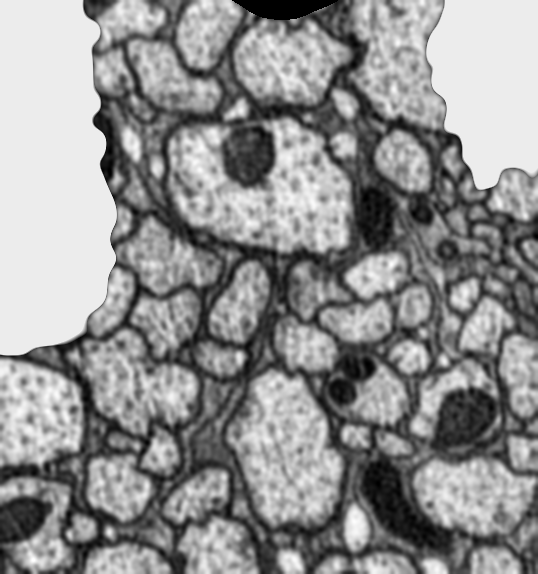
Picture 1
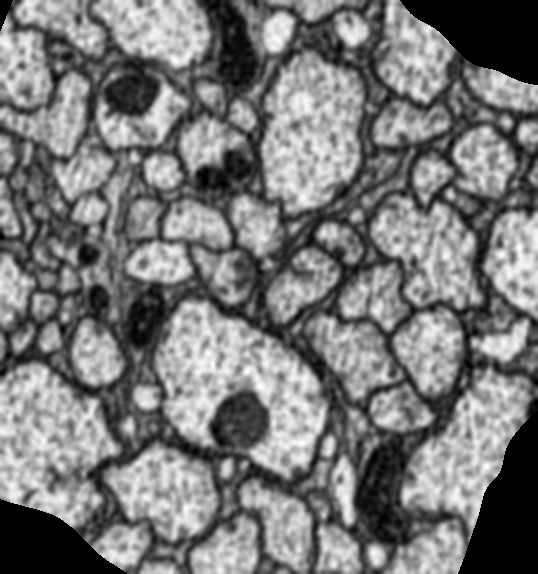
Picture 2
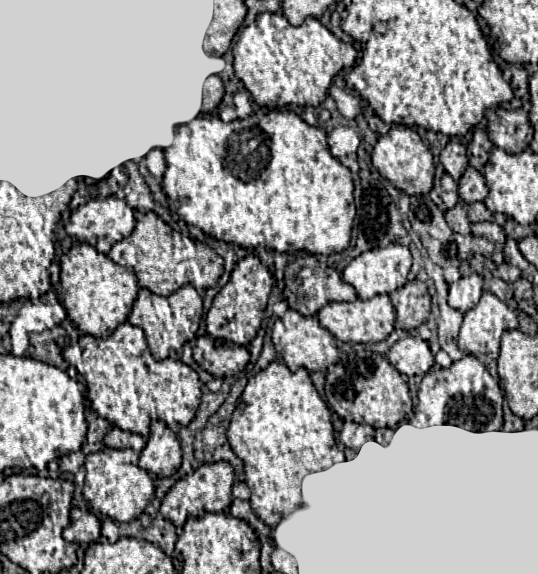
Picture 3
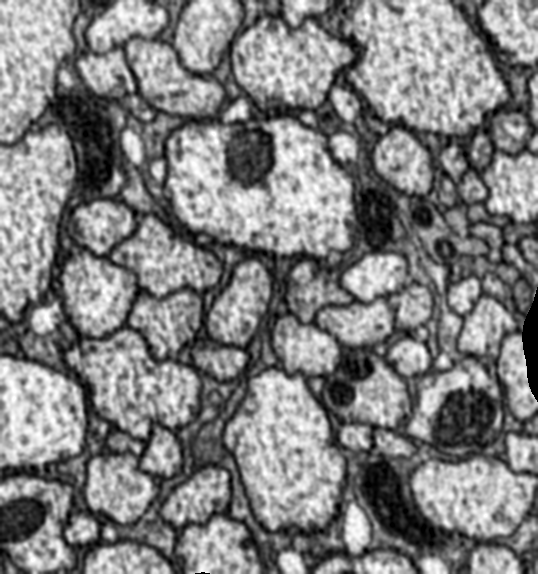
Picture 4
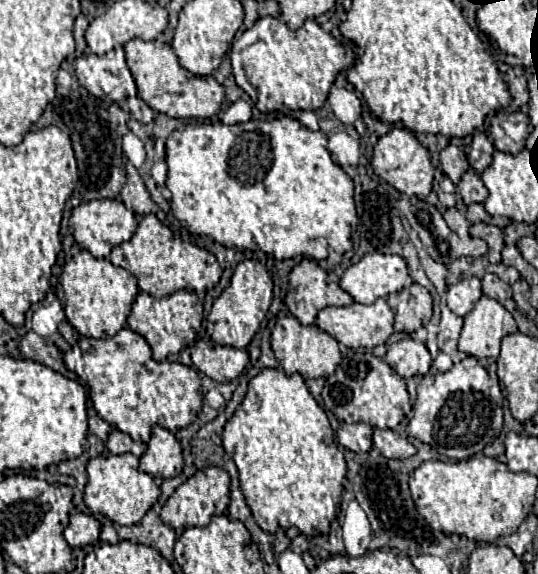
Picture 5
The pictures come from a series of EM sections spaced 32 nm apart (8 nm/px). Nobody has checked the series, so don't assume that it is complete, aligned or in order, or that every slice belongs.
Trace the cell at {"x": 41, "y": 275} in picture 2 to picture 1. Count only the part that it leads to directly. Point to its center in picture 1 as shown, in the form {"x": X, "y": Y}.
{"x": 478, "y": 213}

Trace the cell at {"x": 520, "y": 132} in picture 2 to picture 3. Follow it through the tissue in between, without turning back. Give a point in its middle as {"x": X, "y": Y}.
{"x": 84, "y": 528}

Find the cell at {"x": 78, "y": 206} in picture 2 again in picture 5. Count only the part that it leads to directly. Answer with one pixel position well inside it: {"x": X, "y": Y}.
{"x": 462, "y": 298}

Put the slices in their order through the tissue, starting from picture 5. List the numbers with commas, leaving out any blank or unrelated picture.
5, 4, 1, 3, 2

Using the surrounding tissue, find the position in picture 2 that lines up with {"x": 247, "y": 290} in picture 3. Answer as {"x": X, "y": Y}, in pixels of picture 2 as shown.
{"x": 290, "y": 292}

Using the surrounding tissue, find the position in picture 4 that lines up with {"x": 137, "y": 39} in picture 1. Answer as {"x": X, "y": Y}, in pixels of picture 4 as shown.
{"x": 137, "y": 39}

